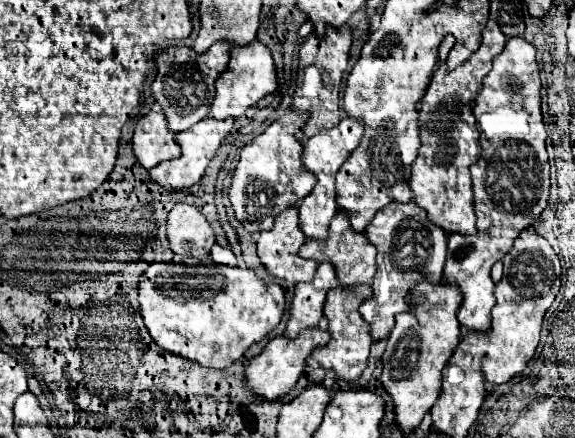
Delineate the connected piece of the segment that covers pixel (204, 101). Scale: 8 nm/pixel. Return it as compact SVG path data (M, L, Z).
M217 41L201 55L193 53L191 47L173 47L157 53L161 59L161 69L157 73L157 79L153 81L153 95L163 107L169 129L173 129L173 133L185 131L207 117L211 105L211 91L215 91L215 81L229 63L229 49L229 41Z

